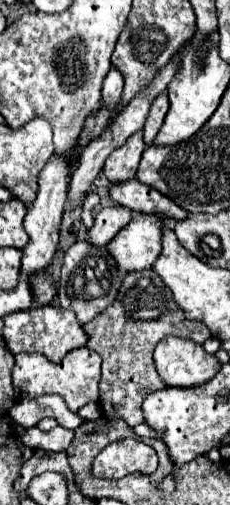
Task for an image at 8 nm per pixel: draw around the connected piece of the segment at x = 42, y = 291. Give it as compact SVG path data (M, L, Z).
M44 272L32 276L32 278L30 278L30 284L32 284L32 290L34 290L34 296L36 296L36 304L38 304L38 306L52 302L56 290L54 290L52 280L50 280Z

